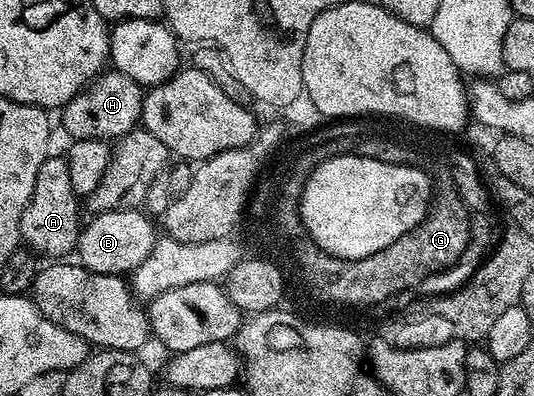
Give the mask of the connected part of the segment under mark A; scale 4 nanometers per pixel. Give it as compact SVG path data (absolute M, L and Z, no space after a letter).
M51 155L44 159L44 163L40 163L40 171L36 171L36 187L32 187L32 199L28 199L28 207L24 207L24 215L20 219L20 241L25 248L33 251L35 254L41 255L43 253L44 256L50 257L46 259L66 259L66 257L75 252L78 247L78 235L80 232L80 220L78 221L78 205L80 209L80 198L77 197L72 191L72 182L68 175L68 163L66 162L65 156L62 155Z

